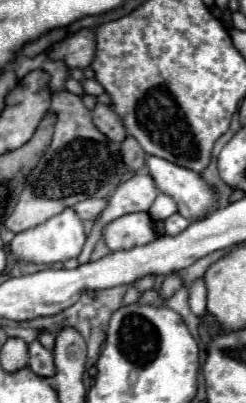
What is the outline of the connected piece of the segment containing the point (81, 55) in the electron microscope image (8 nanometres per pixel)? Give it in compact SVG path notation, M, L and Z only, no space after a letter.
M81 29L79 33L63 39L51 49L53 59L63 59L71 69L85 69L95 59L95 33L91 29Z

